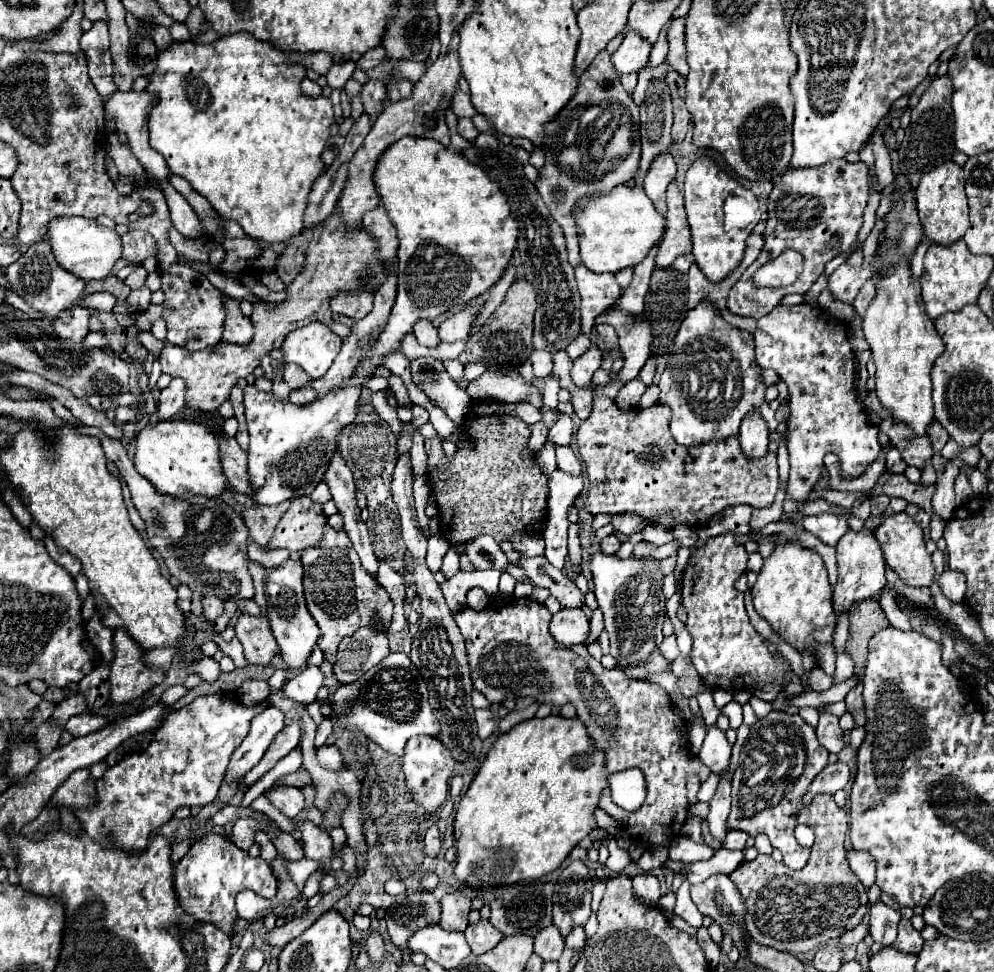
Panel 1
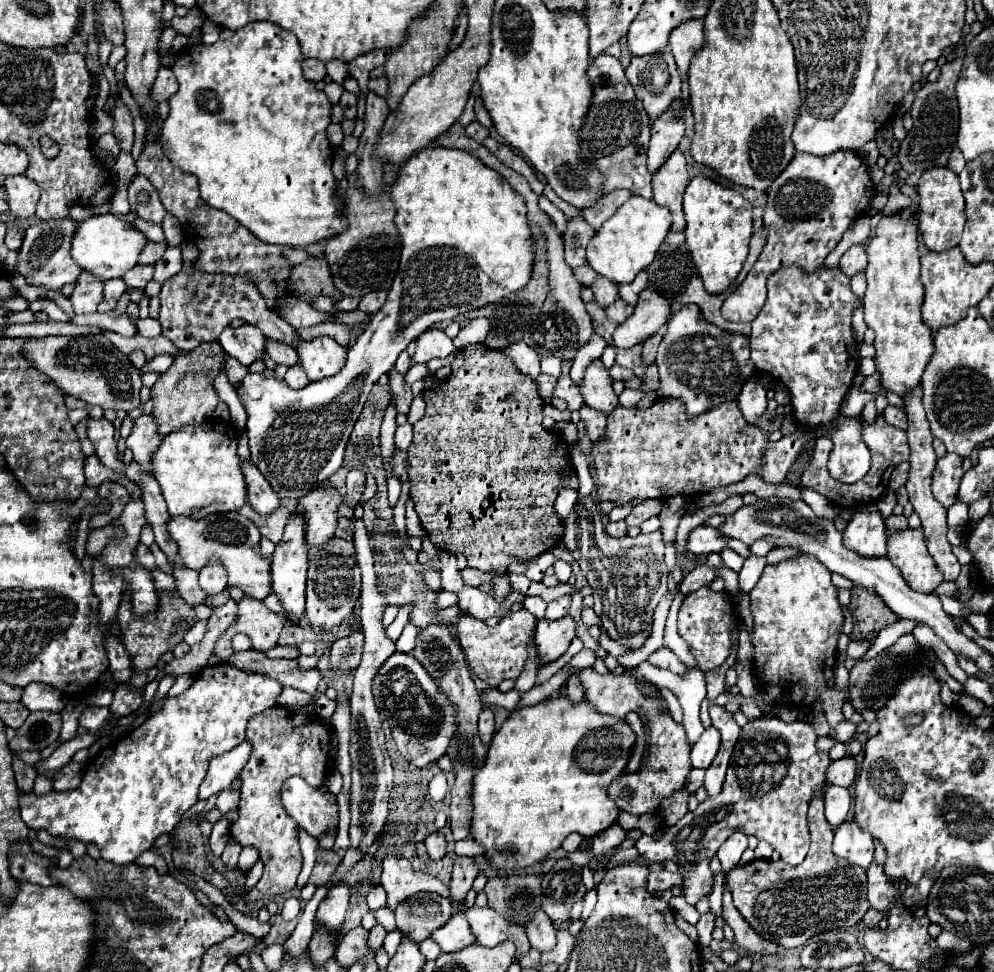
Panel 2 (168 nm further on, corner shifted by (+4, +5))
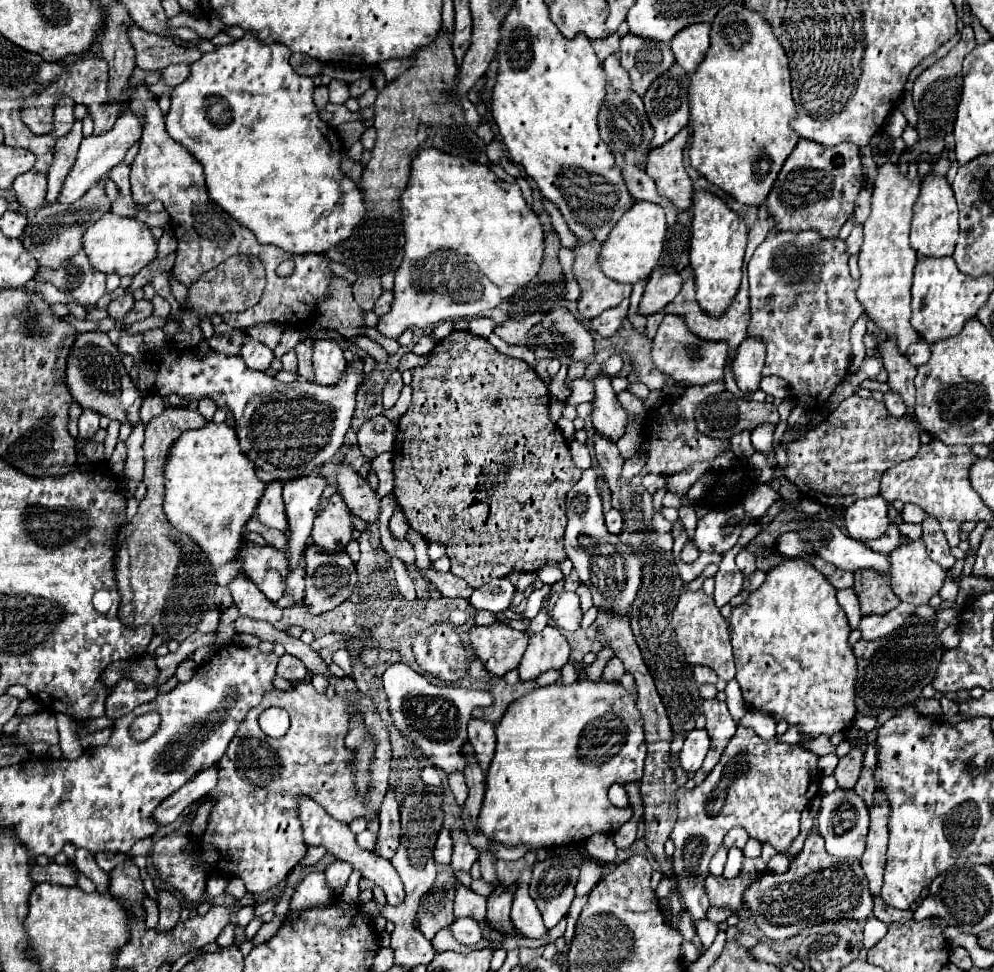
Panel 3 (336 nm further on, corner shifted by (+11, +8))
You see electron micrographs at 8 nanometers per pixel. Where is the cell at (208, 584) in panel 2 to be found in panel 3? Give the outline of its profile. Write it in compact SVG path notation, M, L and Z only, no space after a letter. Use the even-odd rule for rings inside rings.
M209 422L201 430L185 432L177 440L177 446L173 446L173 454L169 456L169 462L165 466L165 504L163 504L163 510L169 518L169 522L177 530L187 532L189 536L195 538L195 542L209 556L211 566L219 568L241 550L241 542L243 542L241 536L245 532L245 524L249 522L249 518L255 516L255 508L257 508L265 488L267 488L267 484L259 480L259 476L255 472L255 464L241 452L233 426Z

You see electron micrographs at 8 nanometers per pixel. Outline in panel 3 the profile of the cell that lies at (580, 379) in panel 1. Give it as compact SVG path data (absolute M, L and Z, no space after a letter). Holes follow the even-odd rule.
M605 376L595 378L595 400L593 400L593 414L591 414L591 422L597 430L597 434L601 434L603 438L617 442L625 430L627 430L627 422L629 422L629 414L621 408L621 404L617 402L617 396L611 388L611 380Z

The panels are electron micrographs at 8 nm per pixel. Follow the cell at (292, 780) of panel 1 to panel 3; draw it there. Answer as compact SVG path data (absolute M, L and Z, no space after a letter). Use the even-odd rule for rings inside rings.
M303 680L303 682L295 684L291 690L273 688L263 696L263 702L259 706L249 710L249 714L241 722L237 734L233 736L233 742L229 742L229 750L225 752L225 758L221 758L221 762L217 762L219 780L217 780L217 786L209 792L209 794L213 794L215 806L209 812L207 830L198 839L201 841L196 845L191 838L189 826L191 826L191 820L195 818L195 812L197 812L197 808L191 808L191 812L187 814L187 820L181 828L177 828L171 834L161 836L153 844L153 850L151 850L153 866L157 868L161 880L165 884L169 884L169 888L175 888L177 892L181 892L187 902L199 902L201 900L201 896L205 894L205 888L207 888L207 880L213 874L221 874L227 878L231 878L231 876L241 878L245 882L245 888L253 894L267 892L269 888L283 882L287 878L287 874L295 868L295 864L299 864L303 860L303 856L307 852L307 846L303 842L299 812L297 812L299 800L303 796L309 796L315 802L327 802L327 812L335 814L335 820L345 822L345 824L353 822L355 818L367 818L369 820L369 818L379 814L383 796L389 790L389 772L391 772L389 762L391 762L389 730L381 722L379 710L369 696L357 692L355 696L337 696L335 694L333 698L327 698L325 694L321 694L313 688L311 680ZM271 706L285 708L291 716L291 728L283 738L271 738L271 736L263 734L263 730L259 728L259 722L257 722L259 714ZM355 710L363 714L365 728L375 742L375 752L373 752L373 762L371 762L371 778L369 778L369 786L367 786L365 796L359 794L357 786L355 786L355 776L353 776L355 752L345 746L345 736L349 734L349 720L351 720ZM196 848L201 857L199 864L195 864L195 856L193 856Z

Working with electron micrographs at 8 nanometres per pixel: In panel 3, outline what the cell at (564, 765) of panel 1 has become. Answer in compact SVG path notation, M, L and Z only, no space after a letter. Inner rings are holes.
M579 680L573 684L549 684L549 686L541 686L535 688L533 692L525 694L523 698L515 700L507 712L503 714L499 726L495 728L495 736L497 736L497 750L493 756L493 762L489 766L487 772L487 792L485 792L485 800L483 800L483 808L479 814L479 830L501 844L509 844L509 846L517 846L517 844L529 844L533 850L539 848L551 848L557 844L569 844L569 842L581 842L587 840L593 834L605 832L605 834L615 834L627 820L631 820L633 816L633 808L615 808L609 798L607 798L607 790L611 784L629 784L629 782L639 782L639 778L643 776L643 762L645 762L645 732L643 732L643 720L641 720L641 712L635 706L637 702L637 690L625 690L619 682L591 682L591 680Z

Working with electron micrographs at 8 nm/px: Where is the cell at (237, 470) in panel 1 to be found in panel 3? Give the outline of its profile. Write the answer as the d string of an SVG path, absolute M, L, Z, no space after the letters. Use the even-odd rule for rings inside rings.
M281 482L267 484L267 490L265 490L265 494L259 502L259 508L257 508L257 518L269 528L289 532L285 504L281 498Z

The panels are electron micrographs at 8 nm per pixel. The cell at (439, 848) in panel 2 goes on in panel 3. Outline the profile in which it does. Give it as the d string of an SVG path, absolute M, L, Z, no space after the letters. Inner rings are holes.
M443 828L437 838L437 846L435 846L435 862L451 864L451 854L453 854L453 842L451 842L449 830Z

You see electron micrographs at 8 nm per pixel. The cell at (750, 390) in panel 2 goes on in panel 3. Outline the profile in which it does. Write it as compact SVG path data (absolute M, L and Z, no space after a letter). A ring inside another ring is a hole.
M747 336L737 348L737 356L733 358L733 374L741 392L751 394L759 390L765 354L767 354L767 346L757 336Z

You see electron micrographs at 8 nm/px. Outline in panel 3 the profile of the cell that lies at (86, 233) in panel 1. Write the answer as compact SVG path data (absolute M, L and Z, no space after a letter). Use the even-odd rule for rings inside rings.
M105 214L105 218L97 220L83 238L83 248L89 252L89 260L95 270L105 274L119 276L135 276L141 268L151 264L157 256L157 240L151 234L151 228L135 218L119 218L117 214Z

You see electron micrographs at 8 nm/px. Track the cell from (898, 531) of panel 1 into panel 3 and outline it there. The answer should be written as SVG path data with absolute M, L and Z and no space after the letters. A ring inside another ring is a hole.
M921 540L907 542L891 552L891 586L893 592L913 606L927 604L939 594L945 582L945 570L927 556Z

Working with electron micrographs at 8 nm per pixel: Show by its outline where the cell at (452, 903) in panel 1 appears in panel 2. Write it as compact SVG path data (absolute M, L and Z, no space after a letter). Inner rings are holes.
M458 857L454 861L454 871L450 879L450 899L458 905L464 903L466 893L472 889L472 883L478 875L478 869L472 861L472 857Z

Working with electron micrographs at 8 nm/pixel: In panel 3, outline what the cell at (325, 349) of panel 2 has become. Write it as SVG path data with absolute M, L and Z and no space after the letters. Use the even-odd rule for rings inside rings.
M317 340L313 344L313 368L317 384L335 386L347 370L347 362L339 344L331 340Z

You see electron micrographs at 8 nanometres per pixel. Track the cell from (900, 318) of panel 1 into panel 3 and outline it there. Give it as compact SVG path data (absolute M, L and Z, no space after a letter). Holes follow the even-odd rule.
M883 164L873 184L871 214L865 220L865 242L859 252L861 280L857 298L863 304L867 316L887 332L895 336L899 350L905 354L907 346L919 340L919 334L909 324L911 318L911 282L917 254L909 244L909 226L913 204L919 198L919 178L909 180L899 172L897 164Z

